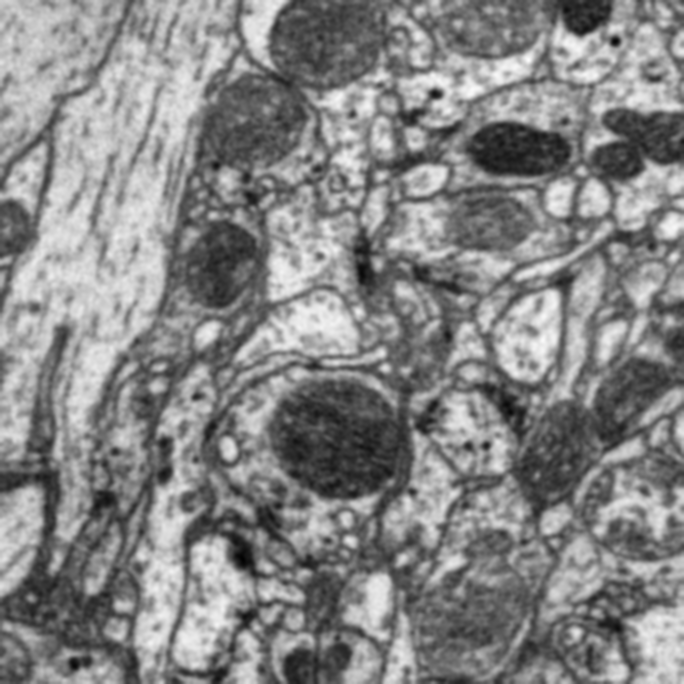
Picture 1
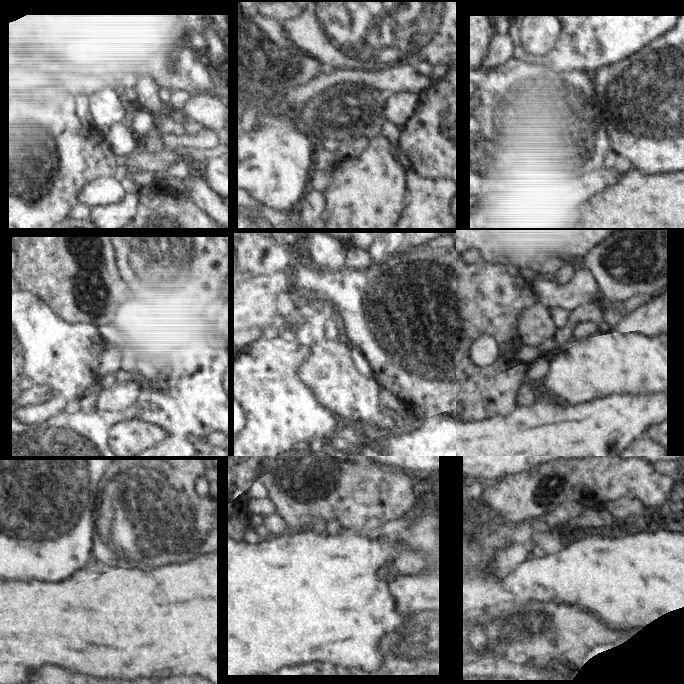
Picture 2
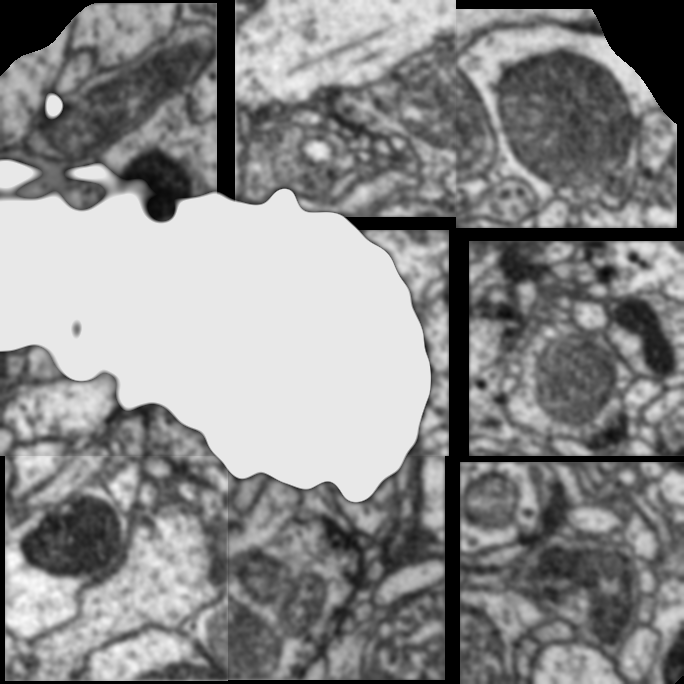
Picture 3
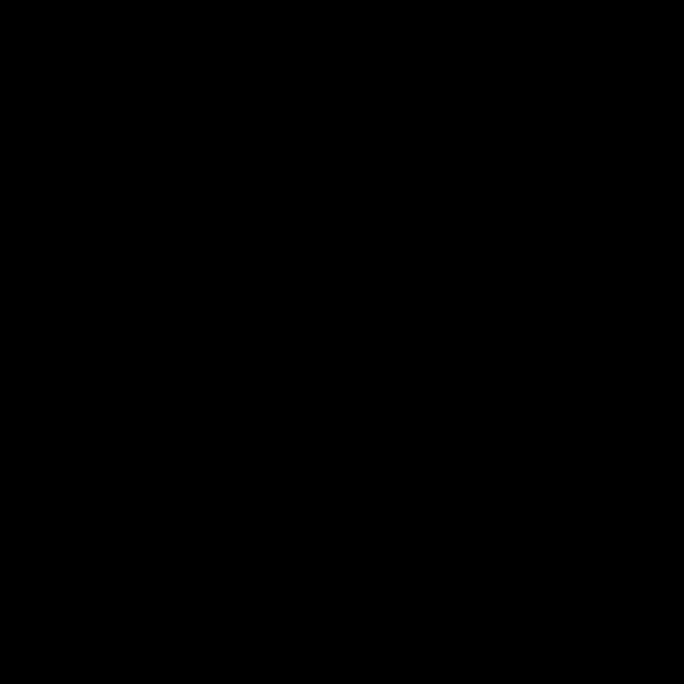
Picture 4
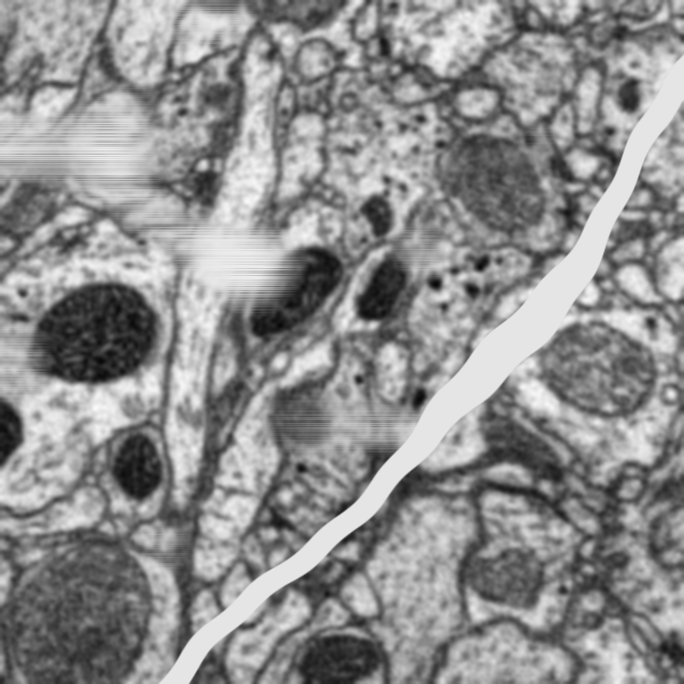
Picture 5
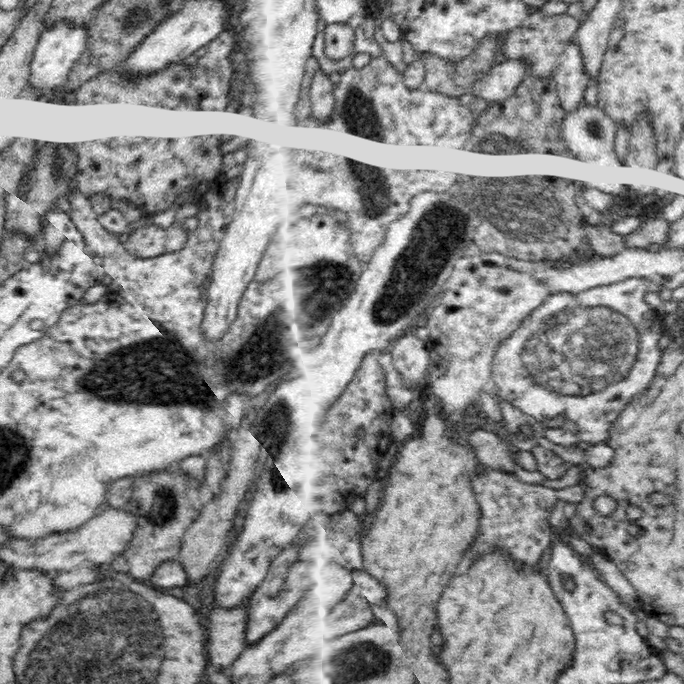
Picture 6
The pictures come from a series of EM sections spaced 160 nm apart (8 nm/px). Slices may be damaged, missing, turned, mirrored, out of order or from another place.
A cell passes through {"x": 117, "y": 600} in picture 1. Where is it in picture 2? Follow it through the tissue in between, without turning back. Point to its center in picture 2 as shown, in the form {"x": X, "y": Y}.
{"x": 641, "y": 451}

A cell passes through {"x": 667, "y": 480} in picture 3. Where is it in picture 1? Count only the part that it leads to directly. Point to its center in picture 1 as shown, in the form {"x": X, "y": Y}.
{"x": 673, "y": 226}

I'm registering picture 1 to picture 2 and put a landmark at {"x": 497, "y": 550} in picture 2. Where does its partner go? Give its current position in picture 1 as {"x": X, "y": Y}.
{"x": 81, "y": 409}

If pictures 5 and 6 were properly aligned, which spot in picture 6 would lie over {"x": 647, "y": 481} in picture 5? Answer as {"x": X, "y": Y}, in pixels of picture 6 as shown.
{"x": 598, "y": 453}

